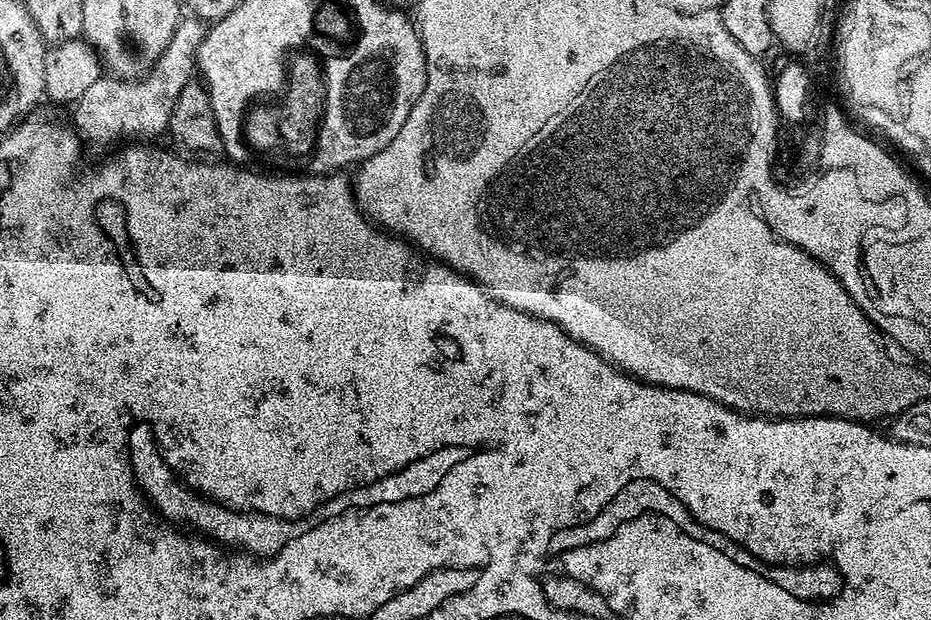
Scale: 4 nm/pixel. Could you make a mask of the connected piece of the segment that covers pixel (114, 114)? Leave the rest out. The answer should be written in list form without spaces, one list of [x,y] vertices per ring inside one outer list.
[[[181,19],[180,25],[174,30],[174,34],[166,46],[166,50],[162,50],[158,62],[148,72],[147,76],[138,80],[118,80],[107,74],[101,75],[98,82],[93,82],[90,87],[82,93],[82,98],[75,100],[74,107],[71,109],[71,111],[73,110],[73,121],[71,120],[71,123],[75,125],[85,137],[88,135],[96,144],[117,143],[116,145],[119,145],[121,142],[144,142],[149,138],[156,138],[152,136],[164,136],[168,131],[171,111],[174,110],[174,104],[178,99],[178,94],[180,94],[182,88],[193,79],[194,73],[197,71],[196,55],[204,41],[205,31],[205,25],[197,19]]]

